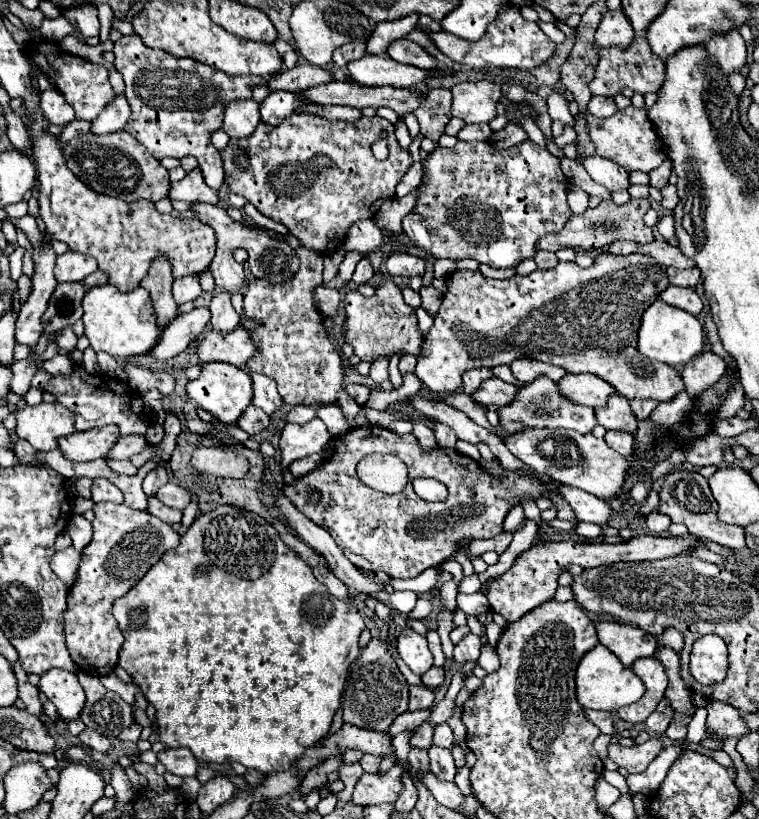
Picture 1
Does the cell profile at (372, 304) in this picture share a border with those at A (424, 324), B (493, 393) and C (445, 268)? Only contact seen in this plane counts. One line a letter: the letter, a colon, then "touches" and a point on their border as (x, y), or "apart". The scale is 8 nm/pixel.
A: touches (417, 323)
B: apart
C: apart

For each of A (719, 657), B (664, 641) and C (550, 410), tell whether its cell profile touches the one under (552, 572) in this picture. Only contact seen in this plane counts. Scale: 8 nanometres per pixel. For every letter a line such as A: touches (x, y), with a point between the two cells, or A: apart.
A: apart
B: apart
C: apart

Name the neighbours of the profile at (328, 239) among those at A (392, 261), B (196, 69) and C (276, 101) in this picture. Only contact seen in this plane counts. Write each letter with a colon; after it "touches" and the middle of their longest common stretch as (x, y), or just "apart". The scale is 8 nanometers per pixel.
A: apart
B: touches (222, 166)
C: touches (276, 125)

